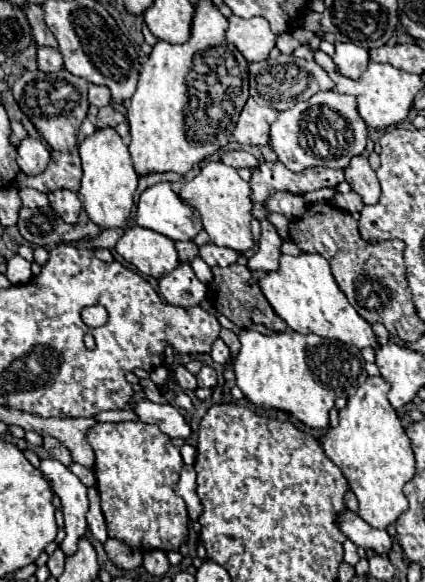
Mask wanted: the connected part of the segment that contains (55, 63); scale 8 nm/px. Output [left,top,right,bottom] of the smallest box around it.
[37,48,63,72]

